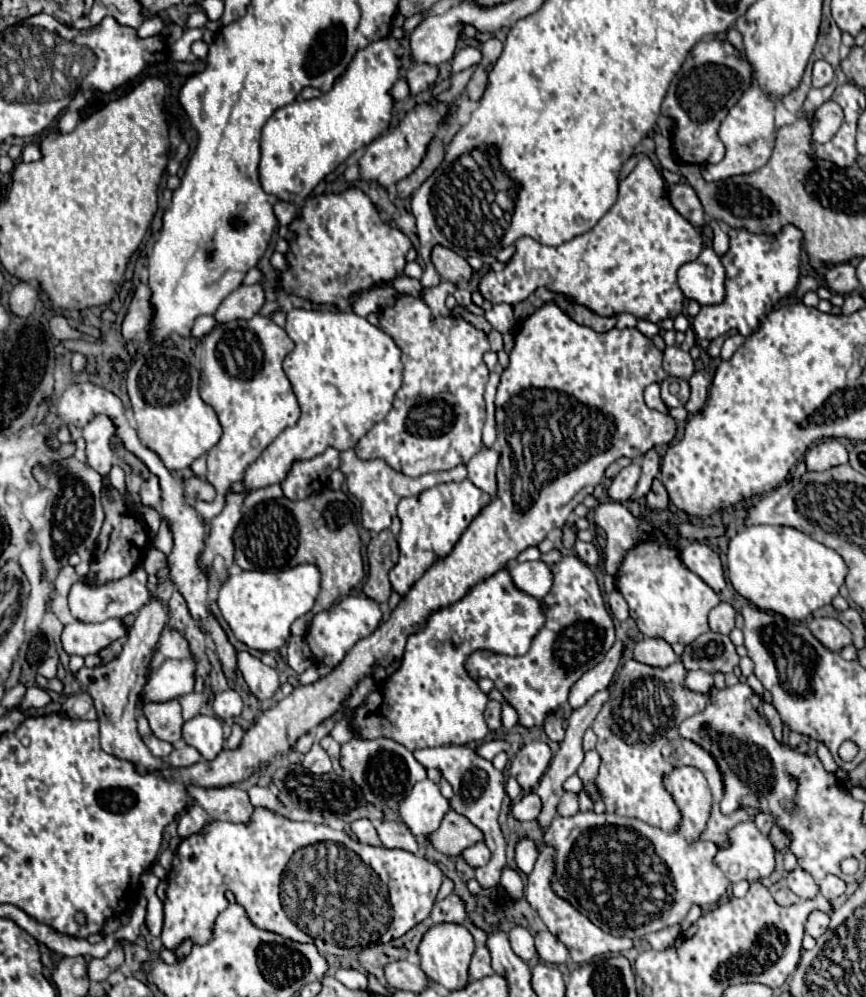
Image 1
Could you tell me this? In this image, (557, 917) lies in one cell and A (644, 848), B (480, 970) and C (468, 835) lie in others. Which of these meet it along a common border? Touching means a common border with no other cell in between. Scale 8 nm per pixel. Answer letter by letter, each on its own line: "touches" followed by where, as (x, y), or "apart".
A: touches (574, 906)
B: apart
C: apart

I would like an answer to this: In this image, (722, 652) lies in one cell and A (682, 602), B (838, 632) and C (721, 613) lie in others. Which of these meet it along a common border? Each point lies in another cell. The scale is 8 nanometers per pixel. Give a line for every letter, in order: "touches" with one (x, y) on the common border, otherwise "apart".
A: touches (697, 638)
B: apart
C: touches (719, 632)

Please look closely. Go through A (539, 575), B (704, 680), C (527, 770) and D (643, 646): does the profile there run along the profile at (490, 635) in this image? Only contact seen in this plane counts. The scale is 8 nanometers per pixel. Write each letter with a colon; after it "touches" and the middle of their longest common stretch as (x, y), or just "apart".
A: touches (520, 588)
B: apart
C: apart
D: apart

